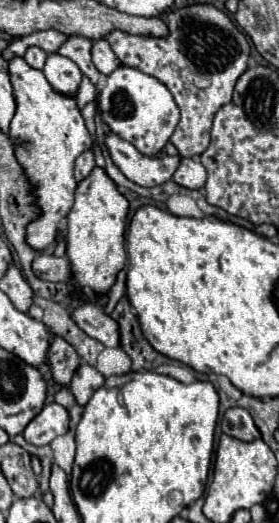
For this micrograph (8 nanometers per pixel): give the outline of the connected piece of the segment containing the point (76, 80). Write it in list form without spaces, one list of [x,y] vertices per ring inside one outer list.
[[[59,54],[47,56],[43,74],[45,74],[47,82],[51,84],[51,88],[55,88],[55,92],[63,92],[63,96],[75,96],[75,92],[81,84],[81,78],[83,78],[77,64]]]

